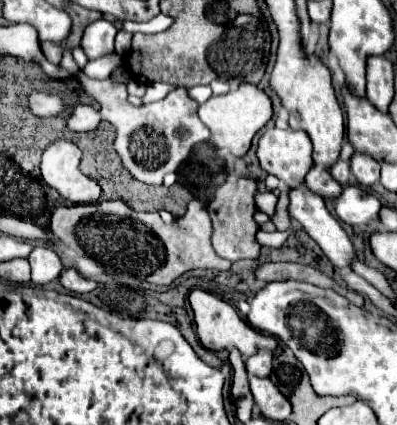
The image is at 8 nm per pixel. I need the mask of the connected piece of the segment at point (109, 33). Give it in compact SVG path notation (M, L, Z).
M99 19L85 29L85 35L81 39L81 47L85 49L89 59L97 59L101 55L107 55L107 53L115 51L113 49L115 35L117 35L115 25L107 19Z

